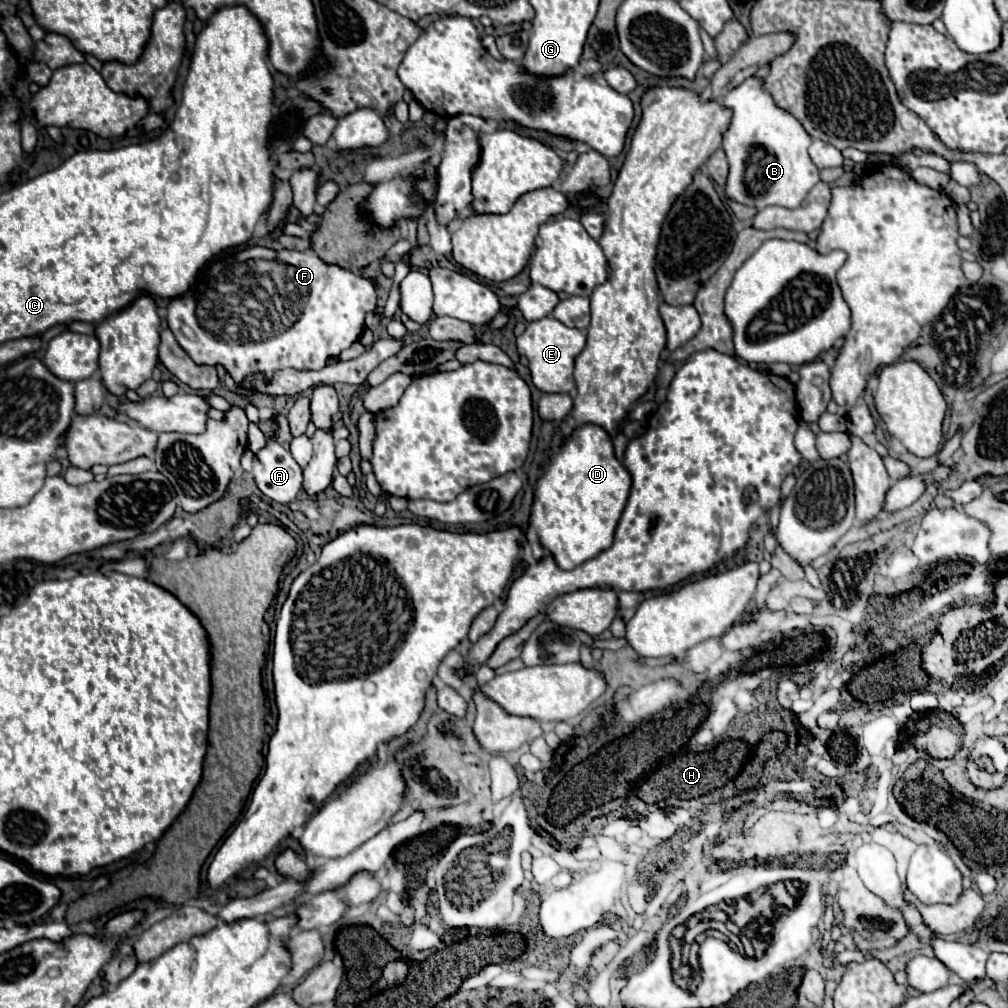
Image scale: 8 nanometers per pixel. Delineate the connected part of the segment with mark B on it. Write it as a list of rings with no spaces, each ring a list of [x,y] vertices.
[[[748,77],[728,91],[722,105],[732,111],[730,127],[722,133],[722,149],[730,163],[730,175],[724,187],[726,195],[756,209],[768,205],[786,209],[798,207],[808,191],[820,181],[820,169],[808,155],[812,137],[802,123],[790,111],[774,103],[772,95],[764,89],[762,77]]]

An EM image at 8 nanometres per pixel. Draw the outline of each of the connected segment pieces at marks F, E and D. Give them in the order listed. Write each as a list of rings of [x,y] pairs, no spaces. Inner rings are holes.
[[[248,247],[242,255],[222,255],[208,263],[190,293],[168,303],[166,321],[178,345],[196,365],[222,365],[236,383],[258,373],[270,381],[278,371],[288,367],[296,371],[320,371],[330,357],[338,357],[340,351],[360,339],[364,333],[364,317],[368,311],[376,309],[376,301],[376,289],[366,277],[352,269],[324,263],[314,251],[272,251],[266,247]],[[182,323],[194,329],[196,341],[190,341],[180,333]]]
[[[544,317],[528,323],[526,331],[518,337],[518,353],[528,357],[532,383],[544,393],[572,393],[574,391],[574,359],[586,347],[586,335],[578,329],[562,325],[554,317]]]
[[[598,425],[578,427],[564,441],[562,447],[558,447],[556,451],[550,451],[546,467],[542,469],[542,477],[536,483],[530,523],[534,525],[534,529],[540,537],[540,545],[554,557],[554,561],[560,569],[570,571],[612,545],[618,521],[622,517],[622,511],[624,511],[628,495],[630,495],[630,485],[632,485],[630,473],[614,457],[610,435]]]

